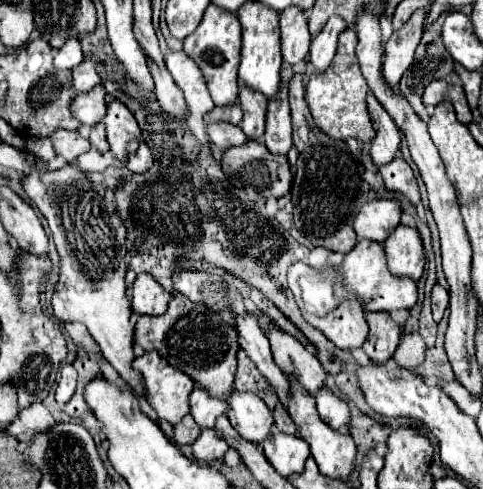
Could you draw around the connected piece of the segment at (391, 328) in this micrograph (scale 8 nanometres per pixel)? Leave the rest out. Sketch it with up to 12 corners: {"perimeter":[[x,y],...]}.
{"perimeter":[[366,313],[364,343],[374,363],[386,363],[400,327],[388,313]]}

